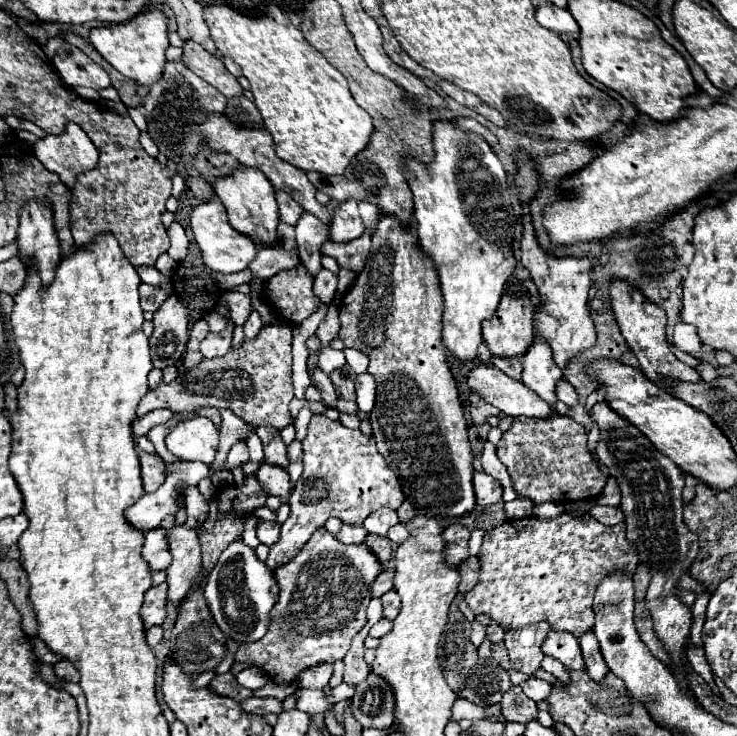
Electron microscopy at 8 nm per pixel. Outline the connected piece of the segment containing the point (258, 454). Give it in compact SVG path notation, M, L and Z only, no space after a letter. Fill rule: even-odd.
M252 432L245 440L247 449L249 449L249 461L259 463L264 458L263 444L257 434Z

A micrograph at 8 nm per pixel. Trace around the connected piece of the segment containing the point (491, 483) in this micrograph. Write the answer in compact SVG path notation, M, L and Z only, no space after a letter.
M475 473L473 475L473 485L475 485L475 497L477 503L483 507L489 507L497 501L501 501L501 483L493 477L489 477L487 473Z

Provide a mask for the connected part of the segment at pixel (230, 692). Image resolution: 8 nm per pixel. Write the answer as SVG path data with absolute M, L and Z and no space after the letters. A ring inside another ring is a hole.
M233 673L215 675L207 689L213 691L213 693L217 693L217 695L221 695L221 697L229 697L229 699L235 699L235 701L245 701L245 697L253 695L251 689L245 689L243 685L237 683L237 679L235 679Z

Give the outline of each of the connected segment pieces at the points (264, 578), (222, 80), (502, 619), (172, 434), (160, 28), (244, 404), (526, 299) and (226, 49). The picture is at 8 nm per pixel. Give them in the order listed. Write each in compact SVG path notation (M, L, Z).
M235 539L225 547L217 561L217 567L213 567L207 575L207 585L203 591L209 611L219 629L239 643L257 641L265 635L269 609L275 605L277 593L279 585L273 577L273 571L267 567L265 561L257 557L255 549L245 545L243 539Z
M185 41L181 61L209 85L219 89L225 97L243 95L243 87L239 85L239 81L225 69L225 65L217 57L207 53L199 43Z
M567 513L545 521L537 517L511 519L501 527L485 533L479 551L479 581L471 591L465 593L465 601L475 615L489 615L505 631L521 629L523 625L531 625L537 621L547 621L551 623L551 629L569 631L577 639L581 639L593 627L593 597L597 585L615 571L633 575L637 571L637 561L639 559L633 545L629 545L629 541L625 539L623 523L605 527L591 515Z
M195 417L177 423L165 437L167 449L179 461L201 461L211 465L219 443L217 427L207 417Z
M149 9L149 13L139 13L135 21L121 23L121 25L107 25L107 27L95 27L89 35L91 45L95 51L113 65L121 75L129 77L137 83L141 89L149 89L163 73L165 67L165 49L169 47L167 41L167 19L161 11Z
M265 325L253 341L243 341L241 349L229 351L225 357L213 361L203 359L193 371L181 373L169 385L159 383L159 387L149 391L139 405L147 405L145 413L161 407L169 407L175 413L193 413L197 407L225 407L251 425L283 429L293 421L289 415L291 399L291 329L287 325Z
M511 277L509 283L505 285L497 313L483 325L483 341L485 341L487 349L495 357L503 357L503 359L525 355L525 351L533 343L533 321L535 321L537 307L539 307L539 293L537 293L537 287L533 285L533 281L531 279L521 281L517 277Z
M209 5L205 9L205 23L211 29L211 39L215 41L223 57L233 59L241 67L243 75L249 79L255 105L261 111L267 131L273 135L275 153L283 161L303 171L341 175L347 169L349 161L367 147L375 129L373 119L355 103L347 87L347 79L329 63L325 63L325 57L319 55L305 41L303 33L293 25L287 11L281 11L281 7L277 5L267 5L265 15L255 19L255 17L241 15L233 7Z

